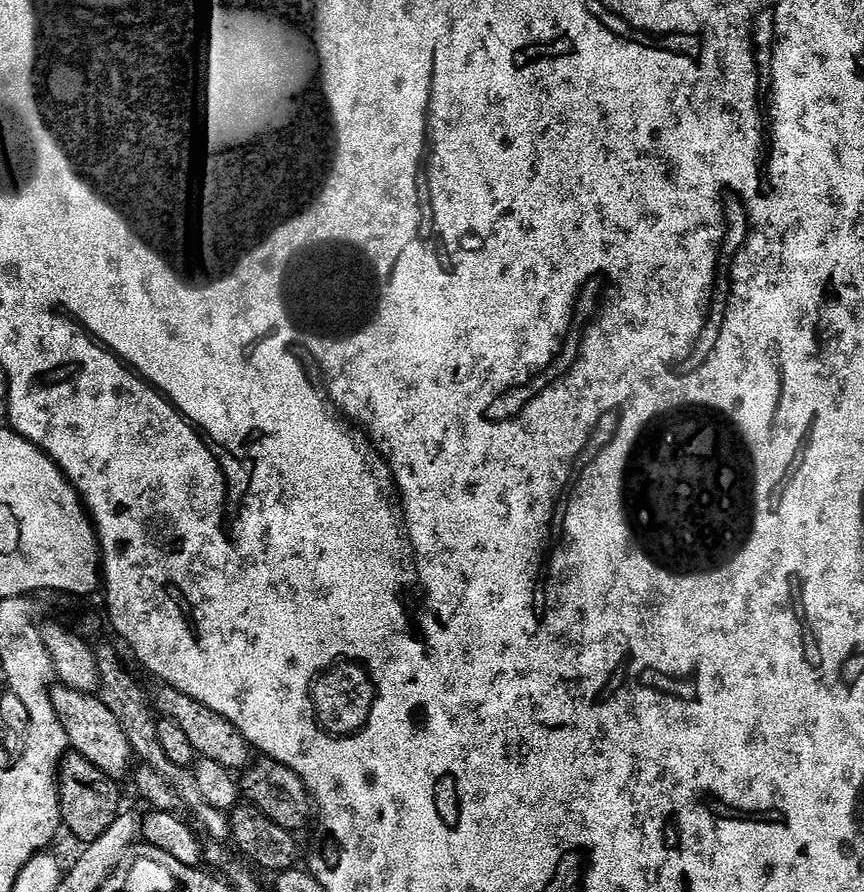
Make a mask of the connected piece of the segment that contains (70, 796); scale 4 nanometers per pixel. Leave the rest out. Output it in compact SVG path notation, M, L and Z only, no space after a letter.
M69 751L60 761L58 787L60 789L60 818L63 827L69 828L81 840L81 845L87 846L98 838L102 838L102 834L106 834L106 830L116 821L116 817L121 811L120 792L116 789L119 788L117 781L110 780L106 774L102 774L102 770L98 770L96 766L86 762L86 758L82 758L77 752Z

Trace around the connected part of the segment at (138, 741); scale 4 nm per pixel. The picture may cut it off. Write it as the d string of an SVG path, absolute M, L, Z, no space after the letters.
M101 655L98 663L100 665L99 698L108 707L110 714L114 714L114 718L118 718L122 730L126 730L126 738L130 742L135 759L141 765L154 769L171 786L181 801L189 800L190 803L199 805L201 798L196 776L189 769L174 766L174 762L170 762L170 758L166 758L161 744L158 743L158 734L156 733L158 716L149 697L148 700L144 697L143 690L136 685L135 678L126 669L116 668L114 657Z

